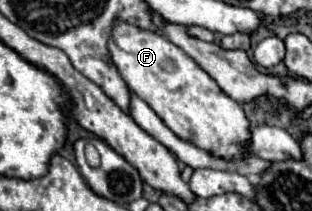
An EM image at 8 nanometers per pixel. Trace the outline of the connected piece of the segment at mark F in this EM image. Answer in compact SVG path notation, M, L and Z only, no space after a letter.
M116 19L112 37L108 39L108 51L130 91L146 101L180 139L226 159L246 155L242 153L242 141L246 141L250 123L244 109L234 99L226 97L216 81L182 49L152 29L140 29Z

